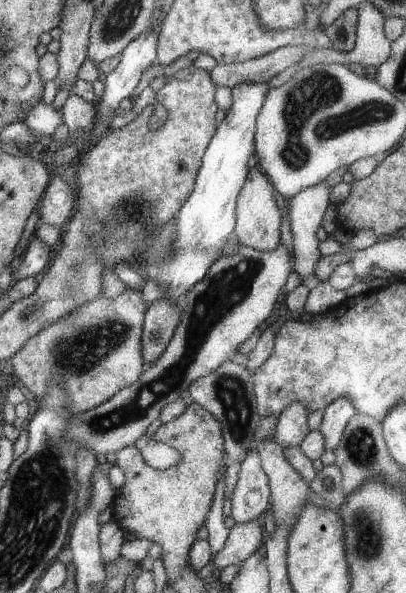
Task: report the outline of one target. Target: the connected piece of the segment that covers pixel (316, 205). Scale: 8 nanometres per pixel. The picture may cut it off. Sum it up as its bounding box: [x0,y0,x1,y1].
[288,181,331,284]

